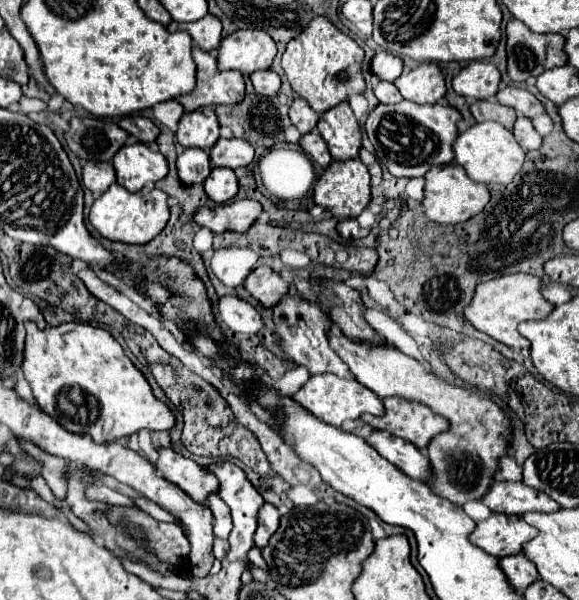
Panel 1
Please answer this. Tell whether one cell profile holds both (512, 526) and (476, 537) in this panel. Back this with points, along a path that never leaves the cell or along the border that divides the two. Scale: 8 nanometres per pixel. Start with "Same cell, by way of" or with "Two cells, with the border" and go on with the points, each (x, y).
Same cell, by way of (501, 528), (494, 526)

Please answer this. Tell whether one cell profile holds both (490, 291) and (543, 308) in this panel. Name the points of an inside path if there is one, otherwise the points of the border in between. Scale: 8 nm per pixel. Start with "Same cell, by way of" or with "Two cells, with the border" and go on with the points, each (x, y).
Same cell, by way of (518, 300)

